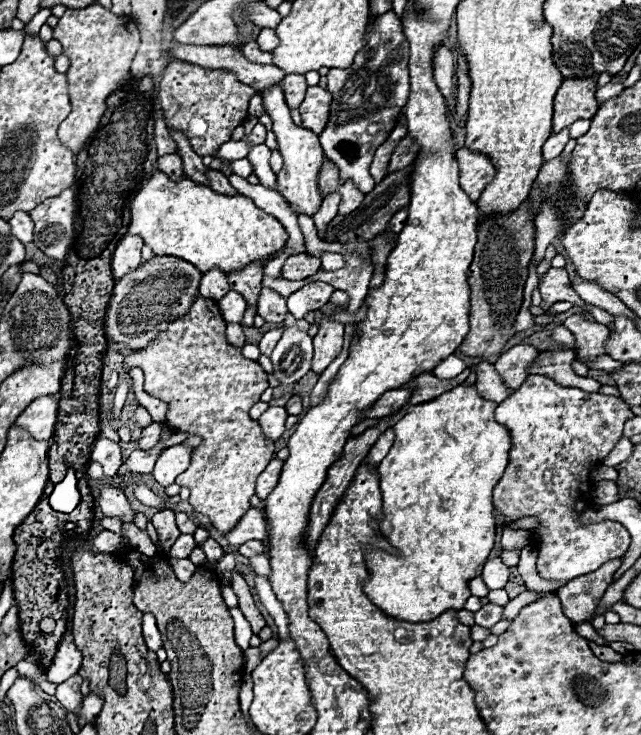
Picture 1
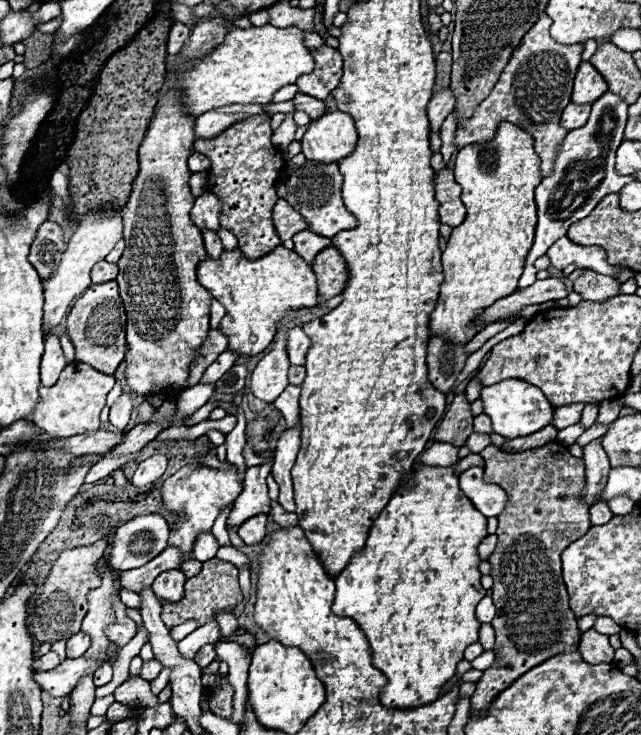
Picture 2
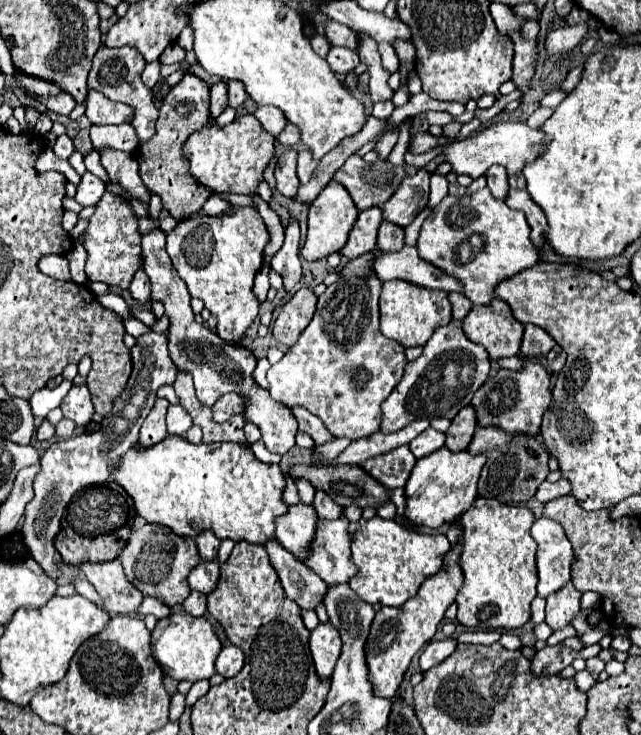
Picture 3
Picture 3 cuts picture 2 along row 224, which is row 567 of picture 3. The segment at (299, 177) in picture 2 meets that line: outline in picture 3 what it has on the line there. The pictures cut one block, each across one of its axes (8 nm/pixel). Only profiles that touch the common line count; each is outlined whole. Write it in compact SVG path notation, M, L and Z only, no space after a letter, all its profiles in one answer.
M338 518L334 522L318 522L316 538L304 564L314 570L328 586L346 584L348 578L356 574L356 566L350 562L350 538L346 518Z

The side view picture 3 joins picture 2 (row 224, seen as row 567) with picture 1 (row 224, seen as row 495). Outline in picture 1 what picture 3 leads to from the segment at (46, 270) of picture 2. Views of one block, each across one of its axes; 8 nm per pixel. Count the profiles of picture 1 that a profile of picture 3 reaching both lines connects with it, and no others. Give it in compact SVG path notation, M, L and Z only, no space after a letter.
M76 188L38 204L30 216L34 220L34 244L50 258L64 262L74 244L74 222L78 212Z

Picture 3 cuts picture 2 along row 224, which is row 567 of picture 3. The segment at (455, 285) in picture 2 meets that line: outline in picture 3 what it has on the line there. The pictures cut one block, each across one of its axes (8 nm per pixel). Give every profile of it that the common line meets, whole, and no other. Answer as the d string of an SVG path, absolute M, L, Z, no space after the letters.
M478 498L470 510L462 514L462 552L458 558L464 574L464 584L456 596L458 614L456 620L466 628L520 628L530 620L530 602L536 598L536 542L530 536L534 514L526 506L506 506L494 500Z

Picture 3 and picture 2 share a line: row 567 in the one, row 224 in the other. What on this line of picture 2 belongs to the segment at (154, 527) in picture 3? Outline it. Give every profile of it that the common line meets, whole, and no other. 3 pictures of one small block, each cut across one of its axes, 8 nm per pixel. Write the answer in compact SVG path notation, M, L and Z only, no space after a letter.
M170 88L166 96L162 96L156 116L146 132L144 142L140 144L140 172L132 184L132 194L128 204L122 208L124 222L124 254L118 262L120 266L120 296L128 314L126 326L126 344L128 352L124 358L126 364L126 386L134 396L148 396L154 388L160 388L160 394L182 392L188 388L190 364L196 356L196 348L204 342L210 332L210 304L212 294L198 282L198 264L206 258L206 250L202 244L202 234L190 220L190 208L194 204L194 196L190 194L188 180L192 172L188 170L188 158L192 154L194 142L194 124L196 118L186 112L182 102L182 92Z

